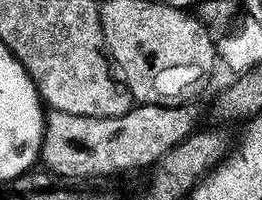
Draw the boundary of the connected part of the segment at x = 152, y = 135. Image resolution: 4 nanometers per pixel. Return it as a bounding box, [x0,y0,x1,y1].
[40,104,201,180]

